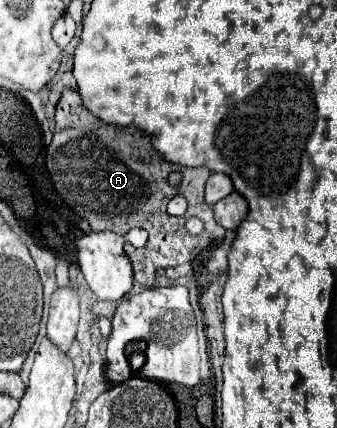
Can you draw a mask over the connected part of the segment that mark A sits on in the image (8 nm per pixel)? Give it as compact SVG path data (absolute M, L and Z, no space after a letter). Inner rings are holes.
M77 90L63 92L57 104L55 122L55 136L47 148L47 170L65 204L77 216L85 218L93 232L111 230L121 236L125 236L131 228L145 228L149 232L145 248L137 250L129 242L125 244L125 252L133 262L135 282L145 288L153 288L159 268L191 262L193 256L205 250L213 240L225 236L225 228L213 220L213 210L203 200L203 188L211 174L209 168L187 168L165 162L161 154L153 150L149 136L143 130L105 124L83 106ZM173 170L183 174L183 182L177 190L167 184L167 176ZM175 194L185 196L189 202L185 216L171 216L167 212L167 204ZM191 216L205 222L203 234L193 236L185 230L185 220Z

